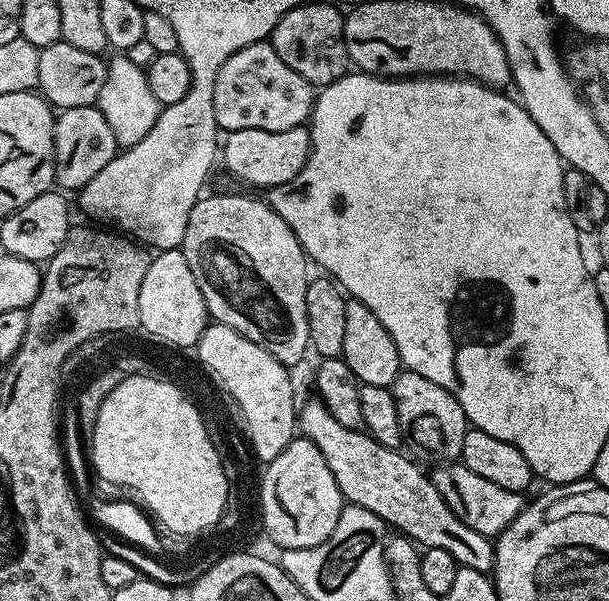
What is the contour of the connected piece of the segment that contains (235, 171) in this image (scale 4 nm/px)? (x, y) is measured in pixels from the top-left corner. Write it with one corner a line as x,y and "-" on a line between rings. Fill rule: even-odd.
303,126
292,130
236,130
225,137
220,148
221,163
226,163
226,168
238,180
251,184
254,188
269,190
281,188
282,185
292,182
300,174
300,170
310,157
310,129

